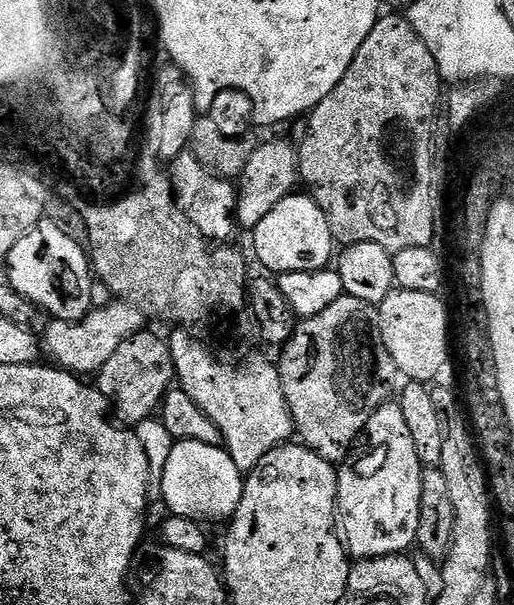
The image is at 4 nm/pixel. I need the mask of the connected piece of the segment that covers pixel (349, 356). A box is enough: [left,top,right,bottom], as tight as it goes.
[280,296,398,462]

